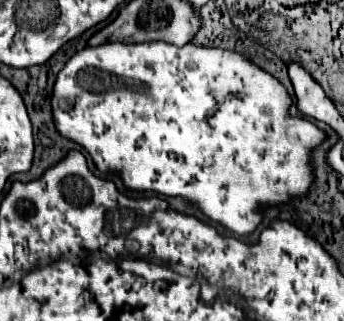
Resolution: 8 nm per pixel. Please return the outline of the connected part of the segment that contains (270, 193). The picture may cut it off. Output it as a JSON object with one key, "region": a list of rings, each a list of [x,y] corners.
{"region":[[[163,41],[135,43],[135,45],[107,43],[99,47],[85,47],[77,55],[73,55],[71,61],[61,69],[53,87],[53,117],[55,117],[59,133],[83,145],[91,153],[95,165],[101,171],[119,171],[123,177],[123,183],[135,191],[157,191],[169,197],[183,195],[185,199],[197,203],[207,217],[211,217],[213,221],[225,225],[227,229],[239,235],[247,235],[259,225],[261,221],[261,215],[257,215],[259,205],[285,203],[291,197],[305,195],[307,187],[313,181],[311,165],[309,165],[309,151],[317,147],[325,139],[325,135],[313,123],[299,117],[291,117],[289,105],[291,105],[291,97],[285,91],[285,87],[273,75],[265,73],[263,69],[259,69],[257,65],[241,57],[239,53],[223,51],[215,47],[199,47],[199,45],[175,47]]]}

